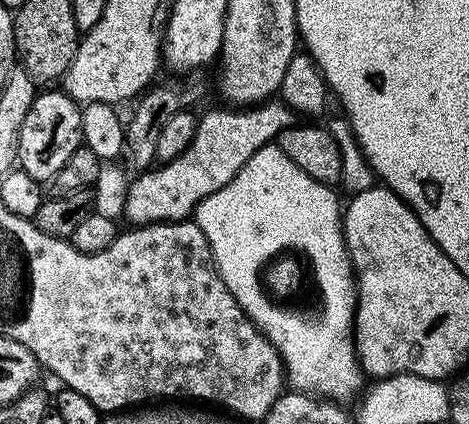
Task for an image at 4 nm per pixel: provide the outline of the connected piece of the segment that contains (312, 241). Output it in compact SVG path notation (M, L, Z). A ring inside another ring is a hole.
M270 144L264 146L259 152L255 152L255 156L251 156L251 160L247 160L247 164L243 164L243 168L239 168L239 172L235 176L235 180L231 180L231 184L219 188L219 192L211 192L211 196L207 196L202 202L198 202L195 211L195 221L198 228L207 236L209 247L213 253L212 263L217 267L217 271L220 272L223 284L227 284L231 296L235 296L235 300L239 300L239 304L244 308L247 317L261 329L261 333L267 336L267 340L271 340L271 344L279 352L279 356L285 365L285 376L288 385L294 391L302 394L312 394L330 400L345 400L341 398L349 398L357 389L359 389L358 391L362 389L361 378L363 379L363 371L360 362L357 360L357 347L355 345L355 331L353 328L353 317L357 315L357 283L353 277L353 265L351 264L349 253L345 247L343 206L342 203L337 203L337 198L333 193L334 191L330 187L324 186L323 183L315 180L311 176L307 176L307 172L303 172L303 168L291 164L291 160L287 160L287 156L283 156L283 152L276 144ZM283 246L302 249L303 252L307 252L310 255L311 264L315 264L316 283L318 285L317 293L319 295L319 301L317 303L317 307L319 308L318 314L298 314L278 310L276 306L270 306L269 302L265 301L260 288L257 287L257 277L255 277L257 267L266 259L268 254L272 254L272 252Z

